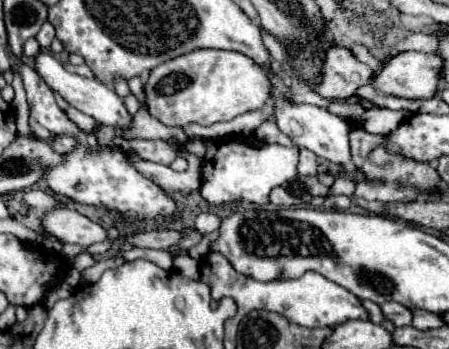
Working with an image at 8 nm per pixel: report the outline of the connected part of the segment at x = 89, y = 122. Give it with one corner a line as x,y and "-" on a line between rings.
69,107
65,113
67,113
67,117
69,117
81,131
93,133
93,131
97,129
97,121
95,121
91,115
85,115
85,113
81,113
81,111
75,109
75,107

